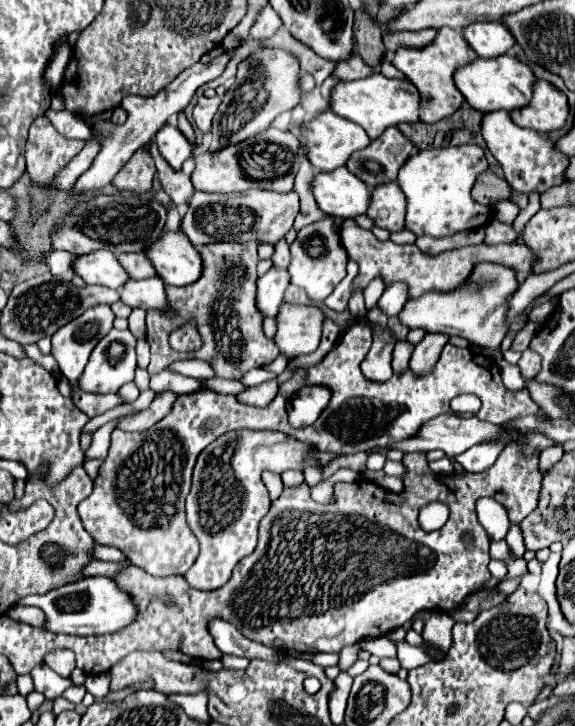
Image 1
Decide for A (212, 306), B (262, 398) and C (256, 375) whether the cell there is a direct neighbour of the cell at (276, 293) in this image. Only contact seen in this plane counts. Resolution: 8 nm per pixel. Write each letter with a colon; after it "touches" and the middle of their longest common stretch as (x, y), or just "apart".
A: touches (255, 300)
B: apart
C: apart

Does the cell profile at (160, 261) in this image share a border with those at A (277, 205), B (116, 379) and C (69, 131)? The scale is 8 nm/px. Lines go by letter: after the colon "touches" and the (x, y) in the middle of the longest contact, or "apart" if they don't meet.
A: touches (189, 240)
B: apart
C: apart

